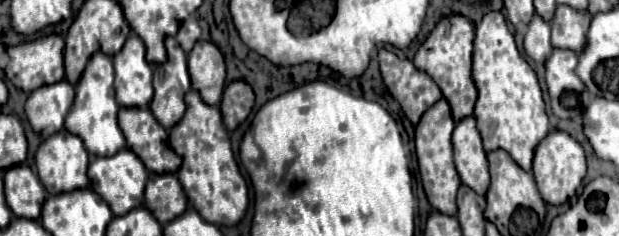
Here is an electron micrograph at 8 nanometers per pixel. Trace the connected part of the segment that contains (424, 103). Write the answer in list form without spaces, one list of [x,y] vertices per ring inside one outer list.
[[[379,49],[379,67],[385,87],[413,125],[421,119],[425,109],[441,99],[441,89],[435,81],[409,59],[399,59],[395,53]]]

